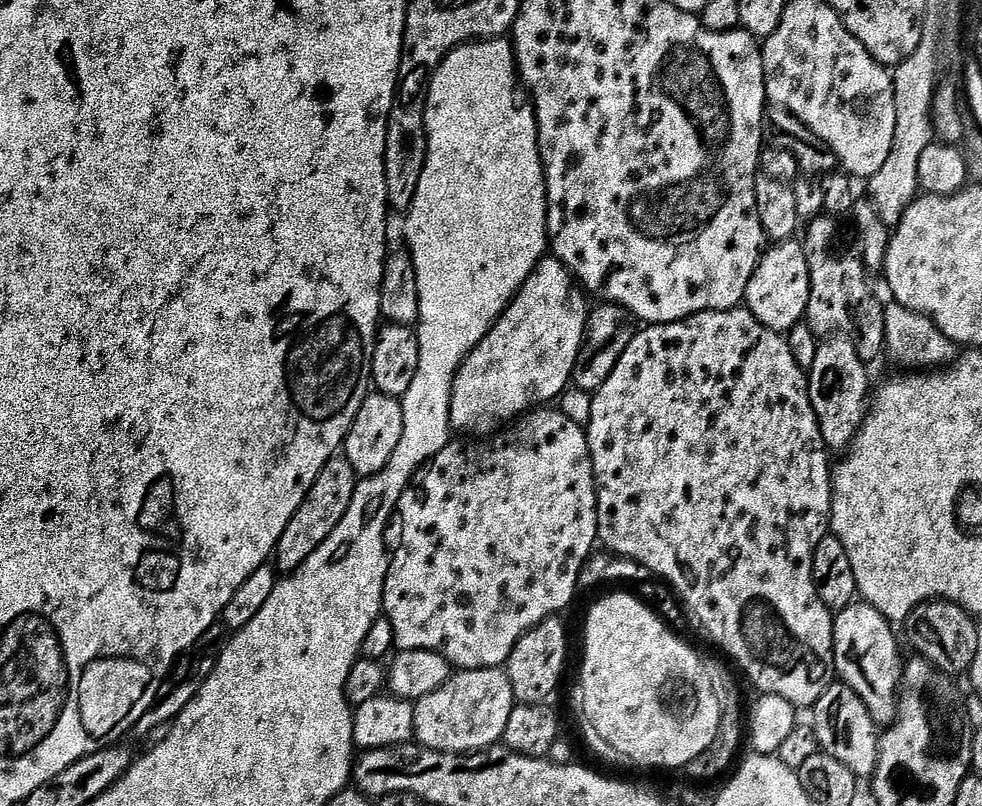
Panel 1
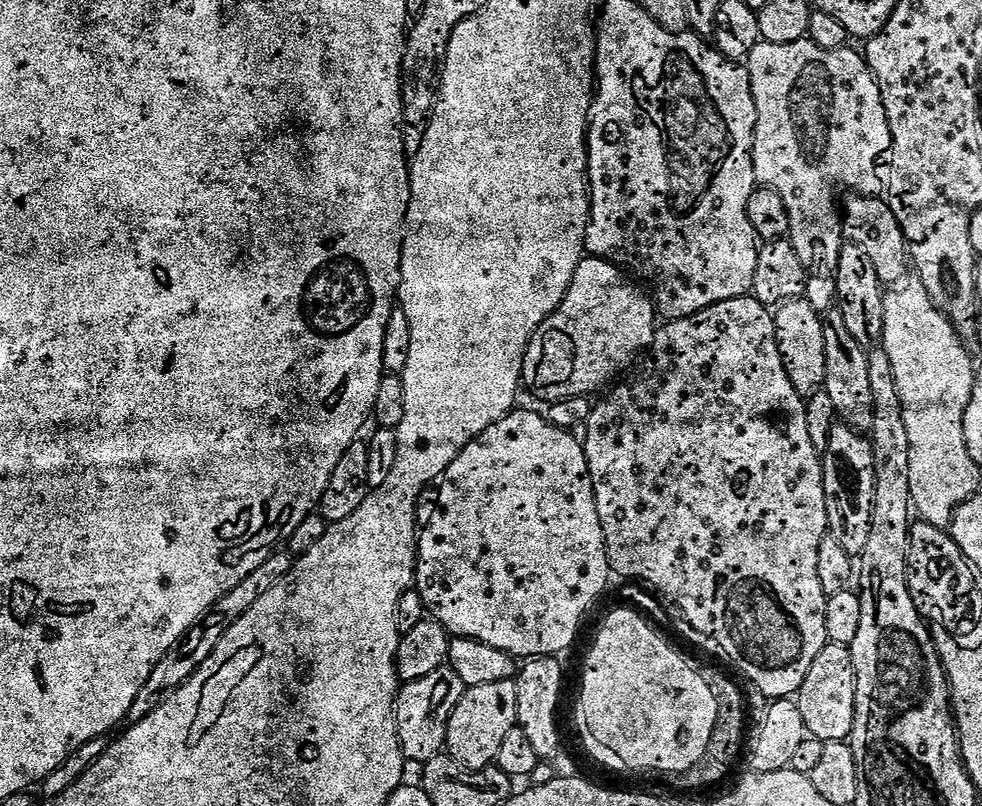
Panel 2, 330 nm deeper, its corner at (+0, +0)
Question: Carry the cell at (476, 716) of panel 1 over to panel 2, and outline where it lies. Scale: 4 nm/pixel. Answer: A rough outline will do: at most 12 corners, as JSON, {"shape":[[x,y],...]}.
{"shape":[[515,679],[474,686],[454,706],[447,755],[495,765],[517,727]]}

